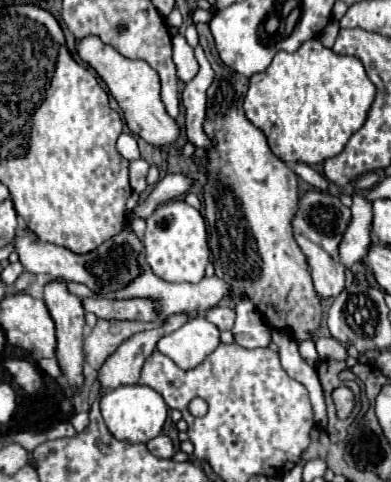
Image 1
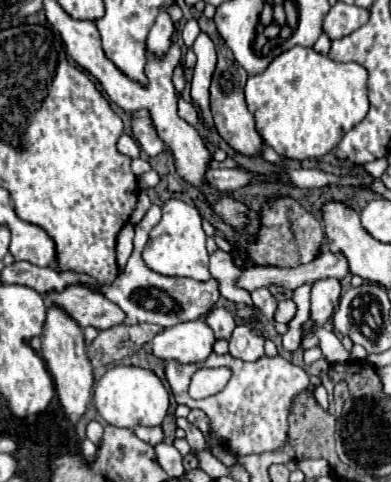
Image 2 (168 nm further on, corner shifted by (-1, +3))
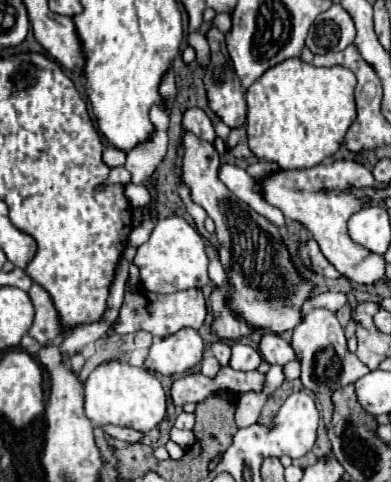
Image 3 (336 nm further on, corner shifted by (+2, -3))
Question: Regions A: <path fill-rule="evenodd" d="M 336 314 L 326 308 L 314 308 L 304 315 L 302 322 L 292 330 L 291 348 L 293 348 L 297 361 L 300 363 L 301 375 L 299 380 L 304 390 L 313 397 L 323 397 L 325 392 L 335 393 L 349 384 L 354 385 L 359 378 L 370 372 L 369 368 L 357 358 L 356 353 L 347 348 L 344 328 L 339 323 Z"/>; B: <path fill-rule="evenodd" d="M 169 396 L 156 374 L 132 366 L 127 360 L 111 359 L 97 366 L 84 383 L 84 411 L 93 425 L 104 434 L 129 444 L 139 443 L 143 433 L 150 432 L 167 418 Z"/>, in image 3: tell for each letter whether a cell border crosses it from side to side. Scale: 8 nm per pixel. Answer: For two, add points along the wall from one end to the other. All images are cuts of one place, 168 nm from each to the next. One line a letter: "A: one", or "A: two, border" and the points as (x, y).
A: one
B: two, border (97, 426), (102, 423), (110, 423), (131, 427), (142, 433)

